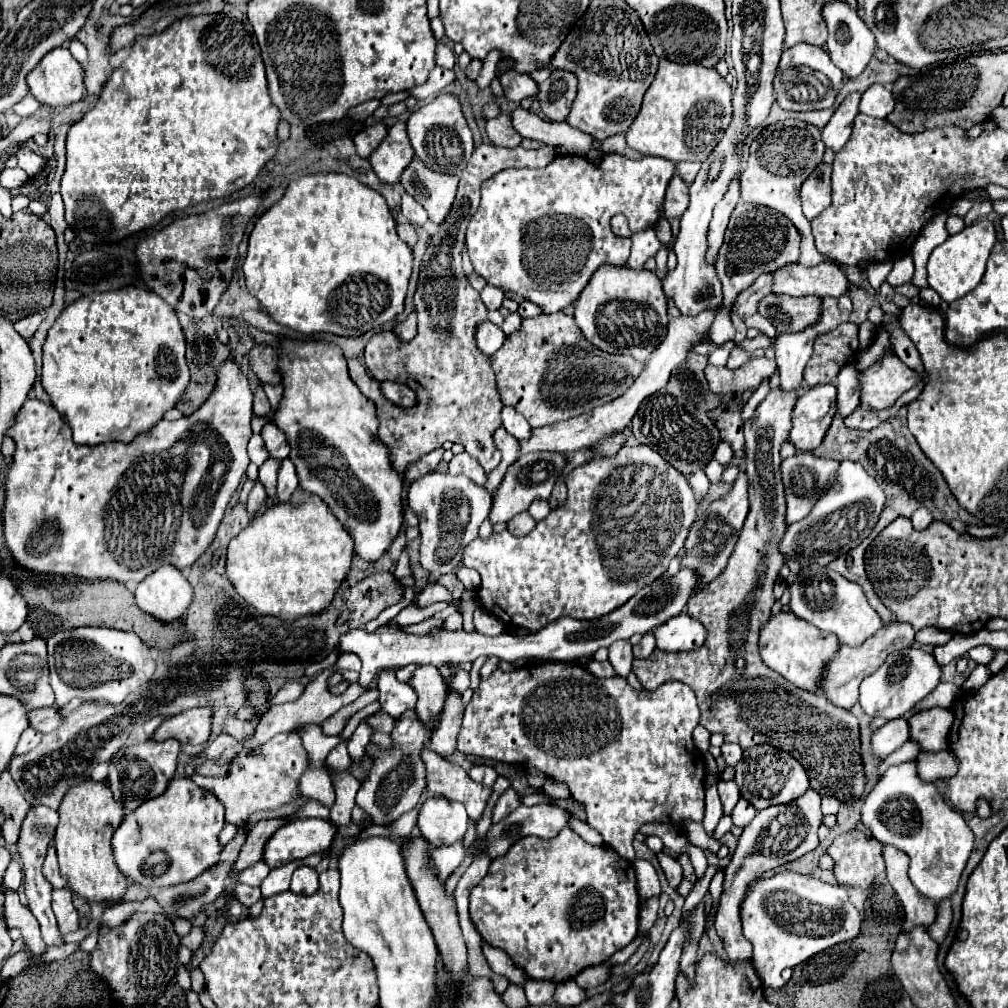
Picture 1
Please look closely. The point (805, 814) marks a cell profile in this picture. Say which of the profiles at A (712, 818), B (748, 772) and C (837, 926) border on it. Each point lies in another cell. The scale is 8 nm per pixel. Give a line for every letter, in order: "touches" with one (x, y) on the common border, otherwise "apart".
A: apart
B: touches (784, 803)
C: touches (740, 916)

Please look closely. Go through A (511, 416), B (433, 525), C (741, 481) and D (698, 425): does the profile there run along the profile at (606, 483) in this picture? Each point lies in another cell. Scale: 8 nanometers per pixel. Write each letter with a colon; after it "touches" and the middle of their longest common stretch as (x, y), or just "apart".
A: apart
B: touches (466, 546)
C: touches (688, 532)
D: touches (664, 458)

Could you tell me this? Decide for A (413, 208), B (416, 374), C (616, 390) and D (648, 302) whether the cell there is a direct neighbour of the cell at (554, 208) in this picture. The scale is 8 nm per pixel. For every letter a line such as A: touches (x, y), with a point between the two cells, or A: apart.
A: apart
B: touches (489, 178)
C: touches (552, 312)
D: touches (593, 274)

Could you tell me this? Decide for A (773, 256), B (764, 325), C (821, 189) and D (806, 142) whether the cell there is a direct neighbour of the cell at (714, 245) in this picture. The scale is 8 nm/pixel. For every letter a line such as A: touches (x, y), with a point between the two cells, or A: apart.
A: touches (725, 231)
B: apart
C: apart
D: touches (738, 187)

